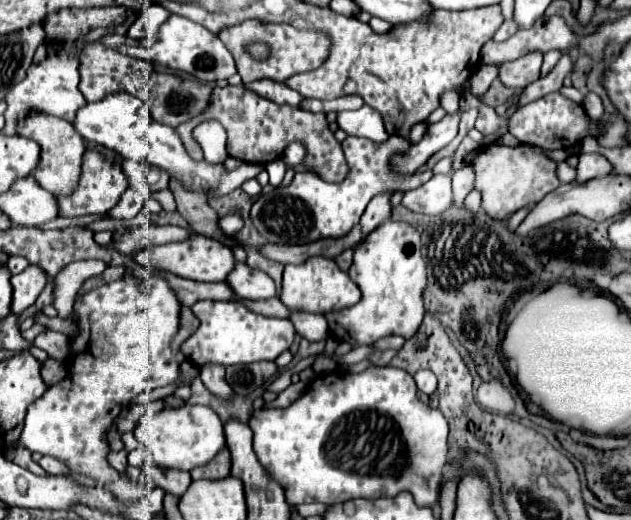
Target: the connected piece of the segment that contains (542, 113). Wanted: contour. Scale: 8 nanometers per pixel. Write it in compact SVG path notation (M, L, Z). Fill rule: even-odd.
M559 92L547 94L547 96L535 100L531 104L525 104L525 106L517 108L515 110L515 116L511 116L509 132L513 136L517 136L525 144L535 144L535 146L549 148L549 150L571 148L585 134L595 134L597 136L595 122L585 114L583 106L581 104L575 104L575 102L567 100L567 98L563 98Z

